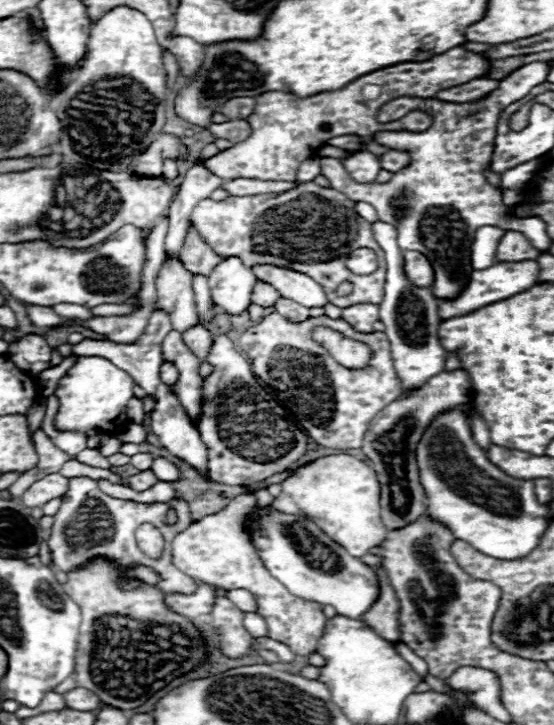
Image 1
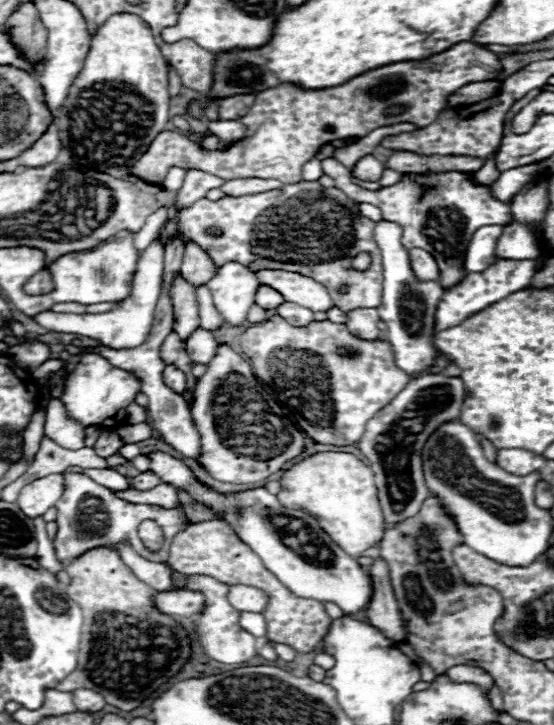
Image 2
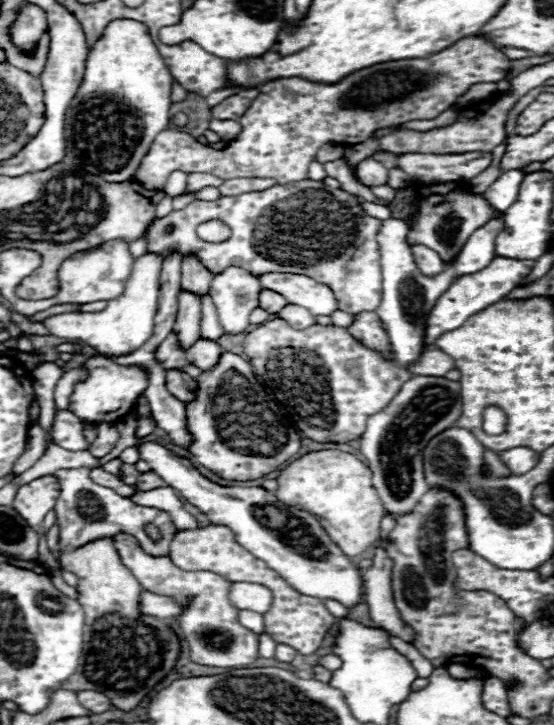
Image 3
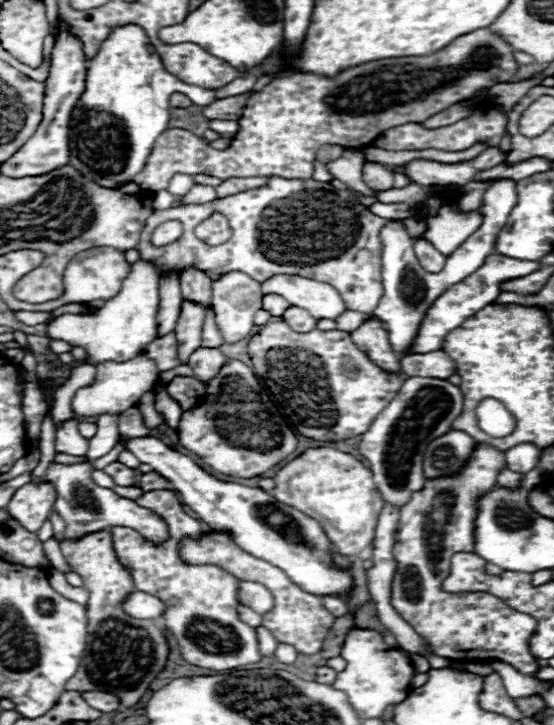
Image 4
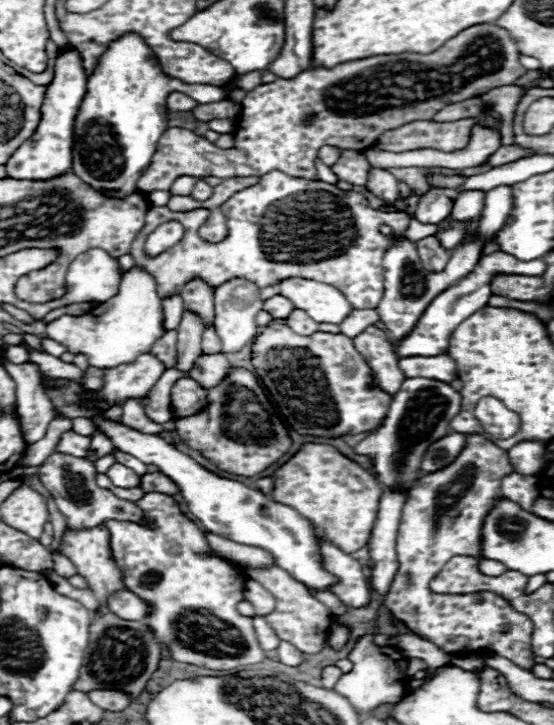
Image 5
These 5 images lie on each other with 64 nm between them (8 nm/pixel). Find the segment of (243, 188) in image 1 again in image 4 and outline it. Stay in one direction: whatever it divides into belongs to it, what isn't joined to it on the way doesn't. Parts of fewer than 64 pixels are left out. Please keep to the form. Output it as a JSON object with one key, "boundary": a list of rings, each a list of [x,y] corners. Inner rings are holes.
{"boundary":[[[266,177],[229,178],[224,180],[220,186],[216,186],[216,196],[226,198],[226,196],[232,196],[232,194],[238,194],[238,192],[244,192],[244,190],[258,188],[266,182]]]}

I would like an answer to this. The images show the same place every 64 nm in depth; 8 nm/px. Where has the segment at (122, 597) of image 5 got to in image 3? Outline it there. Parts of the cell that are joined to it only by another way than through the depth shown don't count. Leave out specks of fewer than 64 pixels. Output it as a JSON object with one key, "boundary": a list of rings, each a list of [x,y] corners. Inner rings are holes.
{"boundary":[[[144,592],[140,596],[140,614],[142,616],[166,620],[166,618],[176,616],[178,612],[180,612],[180,606],[166,596],[158,596],[158,594],[152,594],[152,592]]]}

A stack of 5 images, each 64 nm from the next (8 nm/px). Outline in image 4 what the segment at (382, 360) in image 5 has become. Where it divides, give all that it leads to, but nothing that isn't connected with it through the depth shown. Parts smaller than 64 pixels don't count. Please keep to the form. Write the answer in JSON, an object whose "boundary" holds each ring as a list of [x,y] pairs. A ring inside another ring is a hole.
{"boundary":[[[372,318],[364,326],[360,326],[356,332],[352,332],[352,342],[368,354],[368,358],[380,366],[388,374],[398,374],[400,370],[400,356],[392,352],[392,346],[388,342],[388,332],[384,332],[382,324]]]}

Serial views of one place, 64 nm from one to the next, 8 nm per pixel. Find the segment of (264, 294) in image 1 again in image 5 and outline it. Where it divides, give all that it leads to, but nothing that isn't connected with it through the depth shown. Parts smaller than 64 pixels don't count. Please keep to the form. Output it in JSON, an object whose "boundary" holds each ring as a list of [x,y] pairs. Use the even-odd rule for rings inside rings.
{"boundary":[[[274,296],[272,300],[266,300],[266,302],[264,302],[264,310],[270,312],[272,318],[280,318],[280,320],[282,320],[282,318],[288,318],[294,308],[296,308],[296,306],[294,306],[288,298],[284,298],[284,296]]]}

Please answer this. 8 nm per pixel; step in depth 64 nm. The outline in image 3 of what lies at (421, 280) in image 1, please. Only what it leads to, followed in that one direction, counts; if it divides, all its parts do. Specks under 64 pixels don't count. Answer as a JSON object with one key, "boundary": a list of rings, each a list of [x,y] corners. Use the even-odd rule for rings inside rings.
{"boundary":[[[416,244],[416,246],[412,246],[412,252],[414,252],[414,260],[416,260],[420,272],[424,272],[426,276],[436,276],[444,270],[442,258],[432,248]]]}

